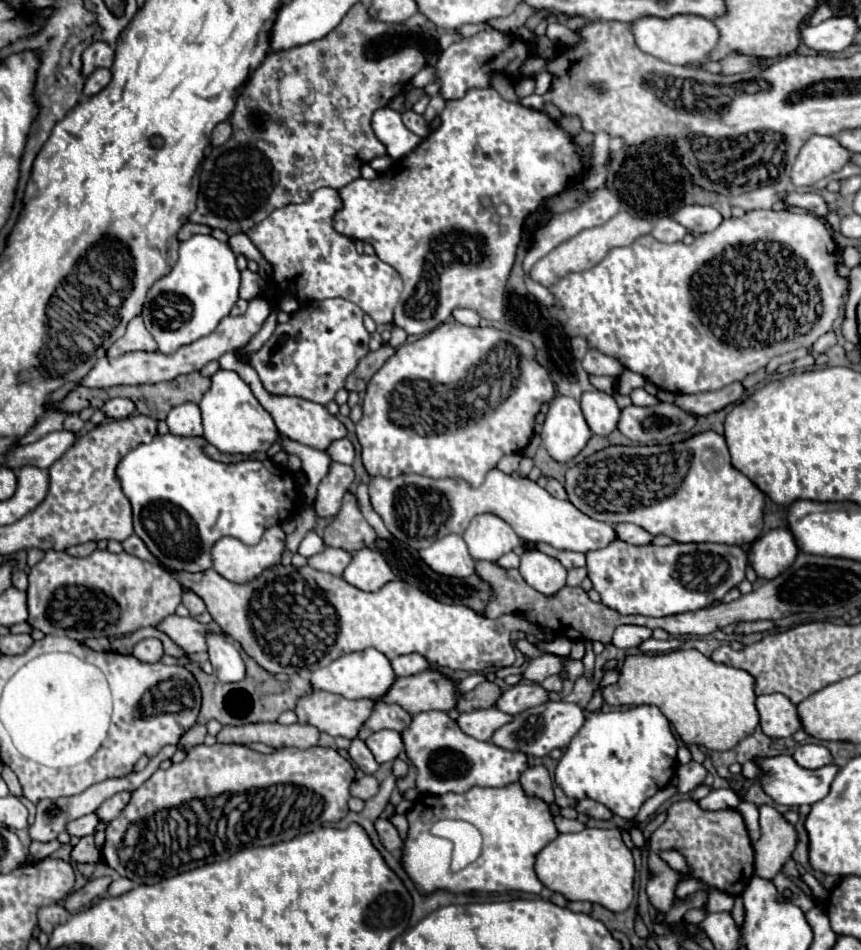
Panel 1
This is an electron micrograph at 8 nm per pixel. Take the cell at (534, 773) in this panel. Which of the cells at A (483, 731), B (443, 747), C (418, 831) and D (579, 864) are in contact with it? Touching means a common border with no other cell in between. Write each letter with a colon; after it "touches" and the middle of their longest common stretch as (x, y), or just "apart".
A: apart
B: touches (522, 773)
C: touches (530, 795)
D: apart

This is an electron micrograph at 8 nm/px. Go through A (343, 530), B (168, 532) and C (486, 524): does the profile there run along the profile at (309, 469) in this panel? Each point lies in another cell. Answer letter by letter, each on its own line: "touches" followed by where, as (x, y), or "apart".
A: apart
B: touches (300, 495)
C: apart

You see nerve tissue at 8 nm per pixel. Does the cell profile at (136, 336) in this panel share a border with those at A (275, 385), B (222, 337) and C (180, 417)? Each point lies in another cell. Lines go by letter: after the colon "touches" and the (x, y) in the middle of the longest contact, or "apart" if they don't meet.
A: apart
B: touches (131, 351)
C: apart

